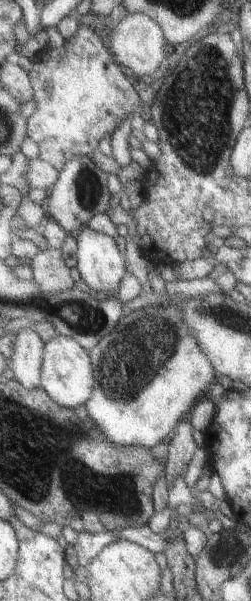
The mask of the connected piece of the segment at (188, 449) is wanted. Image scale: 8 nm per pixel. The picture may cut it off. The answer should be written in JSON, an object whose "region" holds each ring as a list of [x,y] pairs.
{"region":[[[187,417],[181,418],[165,440],[168,455],[164,464],[164,477],[168,486],[179,475],[185,474],[189,460],[198,447],[191,438],[191,427]]]}

